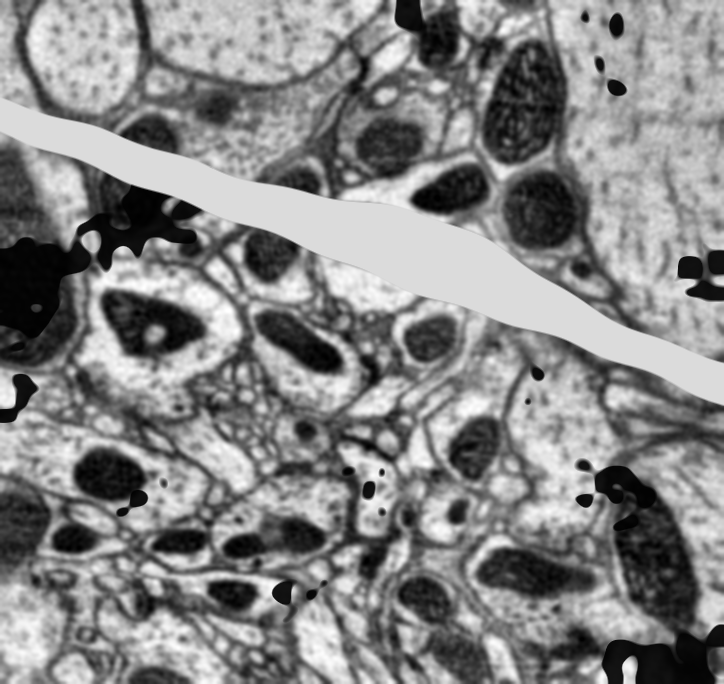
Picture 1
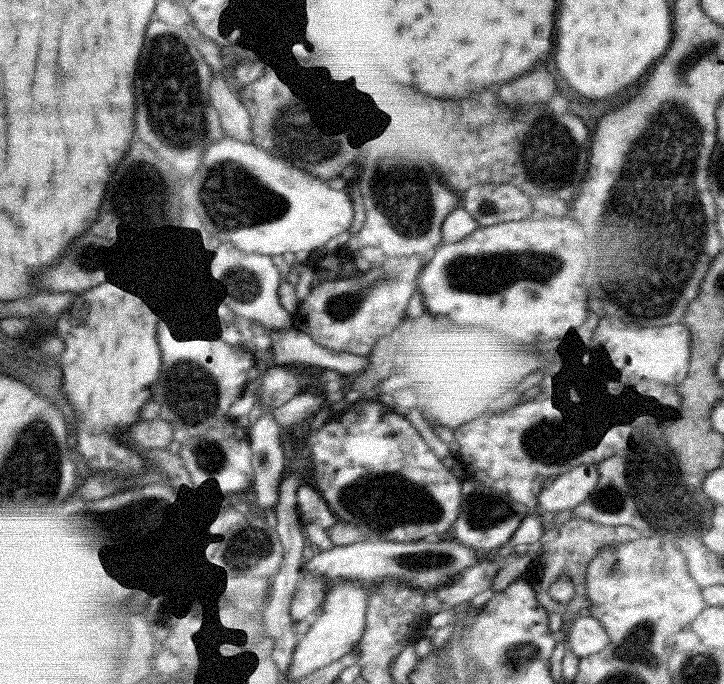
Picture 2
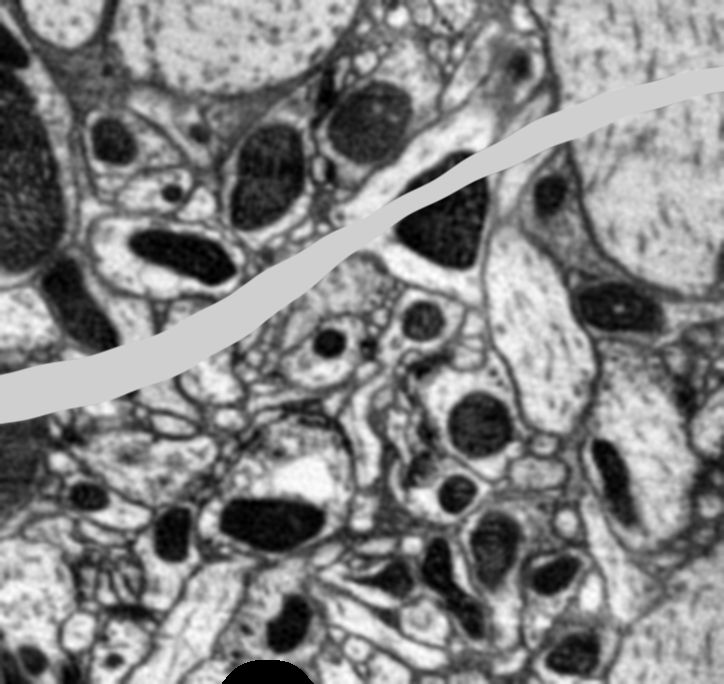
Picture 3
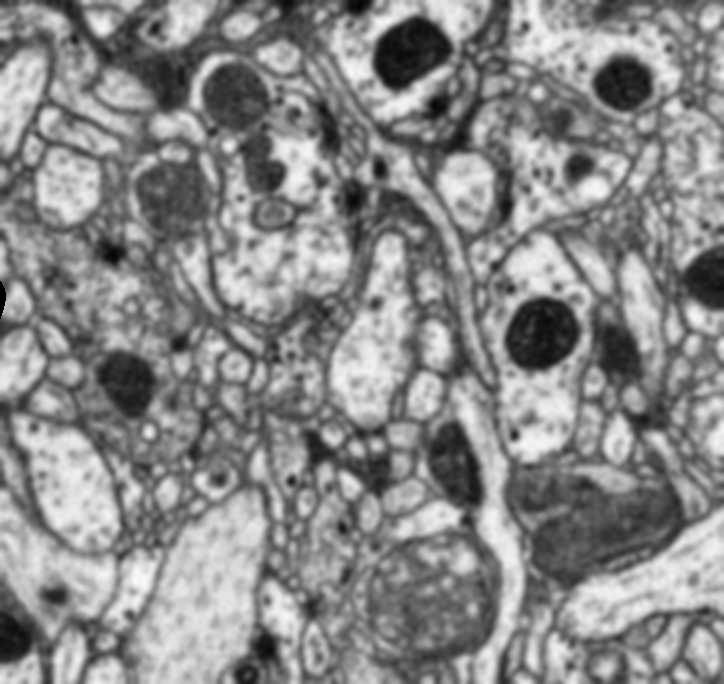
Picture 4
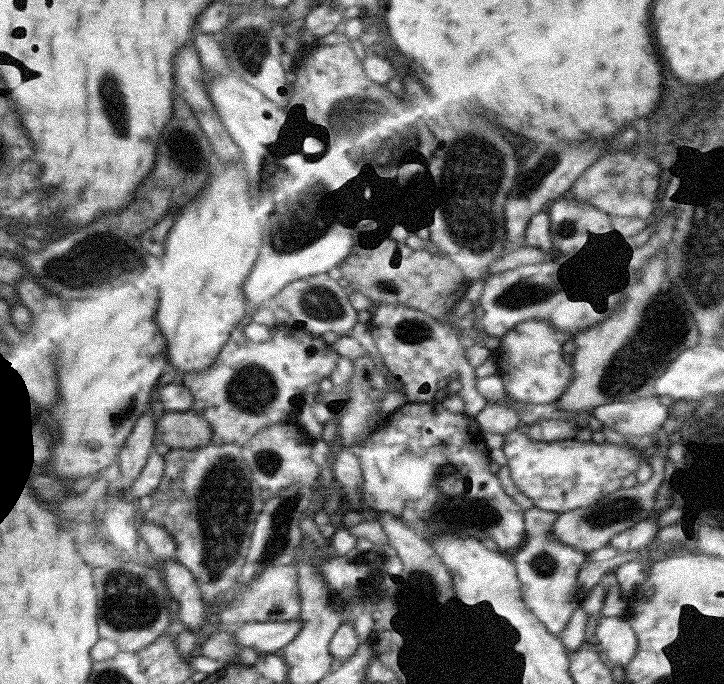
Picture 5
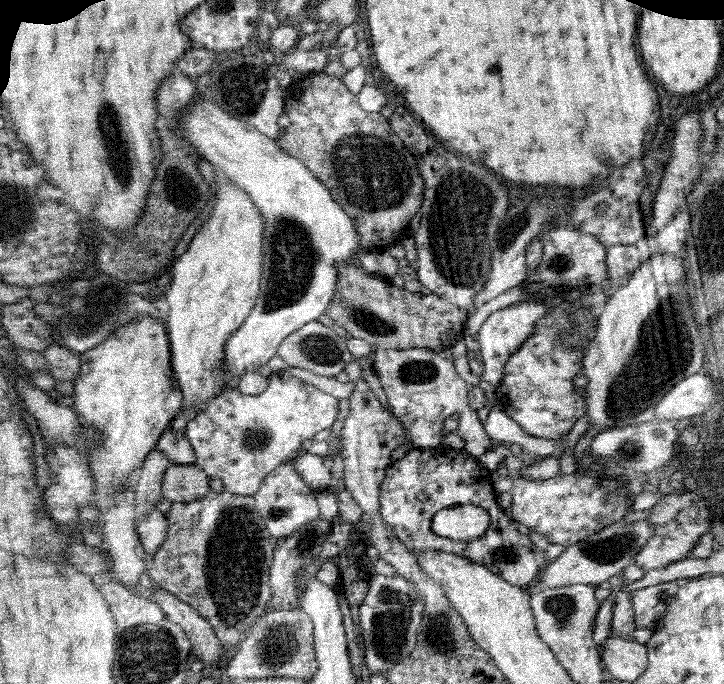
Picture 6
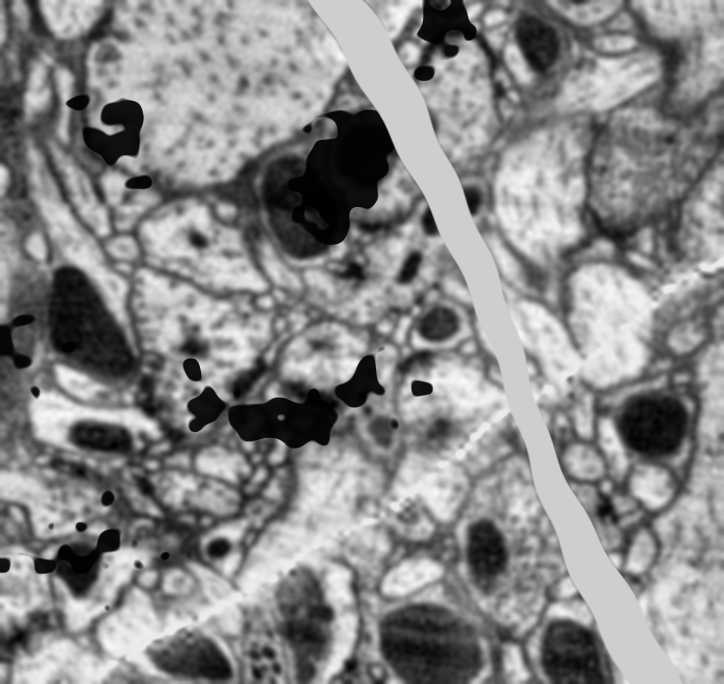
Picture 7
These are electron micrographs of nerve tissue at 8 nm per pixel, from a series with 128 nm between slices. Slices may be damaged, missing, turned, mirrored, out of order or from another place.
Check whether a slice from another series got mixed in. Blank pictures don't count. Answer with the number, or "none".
4

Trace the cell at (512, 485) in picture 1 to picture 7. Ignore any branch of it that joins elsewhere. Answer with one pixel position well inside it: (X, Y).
(582, 462)

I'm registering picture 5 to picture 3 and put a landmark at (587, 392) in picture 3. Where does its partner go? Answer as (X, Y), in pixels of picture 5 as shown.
(151, 345)

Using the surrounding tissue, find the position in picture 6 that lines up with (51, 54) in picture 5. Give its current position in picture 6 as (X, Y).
(48, 111)

